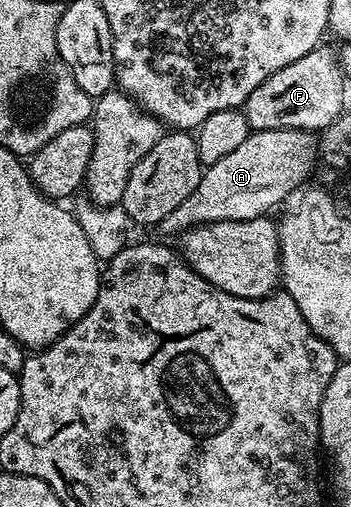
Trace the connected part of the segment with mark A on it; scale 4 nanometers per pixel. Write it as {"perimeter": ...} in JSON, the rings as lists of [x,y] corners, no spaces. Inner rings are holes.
{"perimeter":[[[253,130],[248,133],[246,140],[234,148],[234,152],[222,156],[214,164],[210,164],[201,173],[198,188],[170,212],[158,224],[158,230],[164,234],[176,234],[191,229],[192,226],[202,226],[207,222],[221,222],[222,220],[250,220],[263,218],[287,194],[295,195],[305,185],[304,181],[312,174],[312,169],[318,166],[317,135],[310,130]]]}

